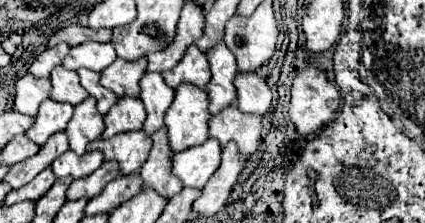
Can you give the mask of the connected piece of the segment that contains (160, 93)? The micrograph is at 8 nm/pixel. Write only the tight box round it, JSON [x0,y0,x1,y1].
[140,73,174,135]

